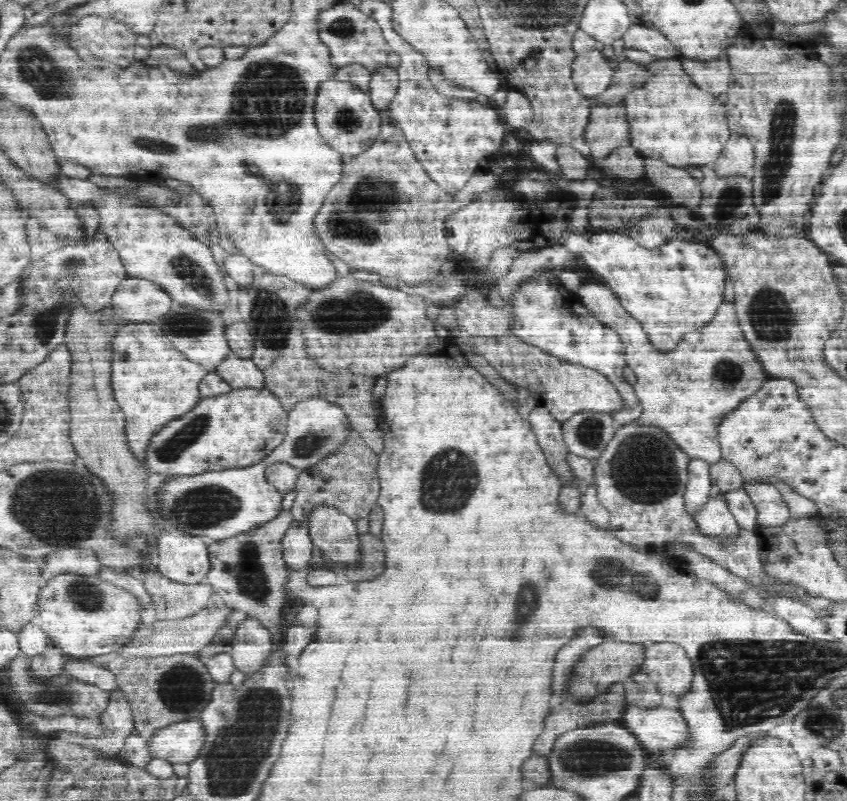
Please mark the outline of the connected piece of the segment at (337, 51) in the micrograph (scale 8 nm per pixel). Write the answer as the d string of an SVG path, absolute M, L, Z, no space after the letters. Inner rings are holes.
M340 2L334 7L327 8L321 14L320 38L330 47L332 60L338 67L354 63L363 64L370 73L387 65L387 58L392 47L384 38L383 30L377 20L364 14L357 5Z

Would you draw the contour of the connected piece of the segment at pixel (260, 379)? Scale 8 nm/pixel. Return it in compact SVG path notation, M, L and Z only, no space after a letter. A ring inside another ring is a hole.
M234 352L220 363L215 371L232 385L233 389L256 389L261 391L265 388L266 375L251 358L240 358Z

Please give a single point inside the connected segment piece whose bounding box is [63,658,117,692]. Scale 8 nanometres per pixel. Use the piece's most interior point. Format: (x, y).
(96, 674)

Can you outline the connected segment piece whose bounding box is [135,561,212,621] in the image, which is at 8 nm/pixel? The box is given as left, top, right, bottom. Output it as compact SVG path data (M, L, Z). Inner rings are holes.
M145 561L135 571L144 585L157 621L183 619L208 606L210 586L184 584L164 576L156 564Z

